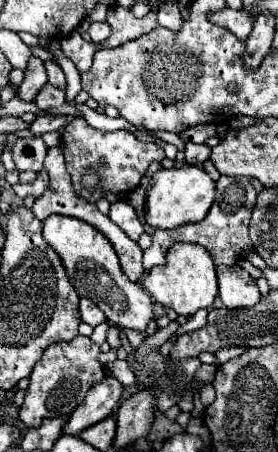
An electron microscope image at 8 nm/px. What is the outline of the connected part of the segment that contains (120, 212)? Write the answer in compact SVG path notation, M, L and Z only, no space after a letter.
M116 201L110 205L110 215L108 215L116 225L120 225L130 239L138 239L144 233L142 223L138 221L138 215L134 207L128 201Z

